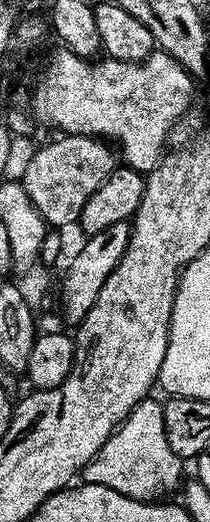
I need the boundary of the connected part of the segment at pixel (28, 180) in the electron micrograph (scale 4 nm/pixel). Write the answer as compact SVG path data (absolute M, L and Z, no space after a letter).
M68 133L55 136L55 141L42 145L30 157L26 170L20 174L28 199L40 211L47 226L74 225L84 211L84 203L96 195L96 191L106 182L108 175L119 168L120 157L109 149L105 140Z

